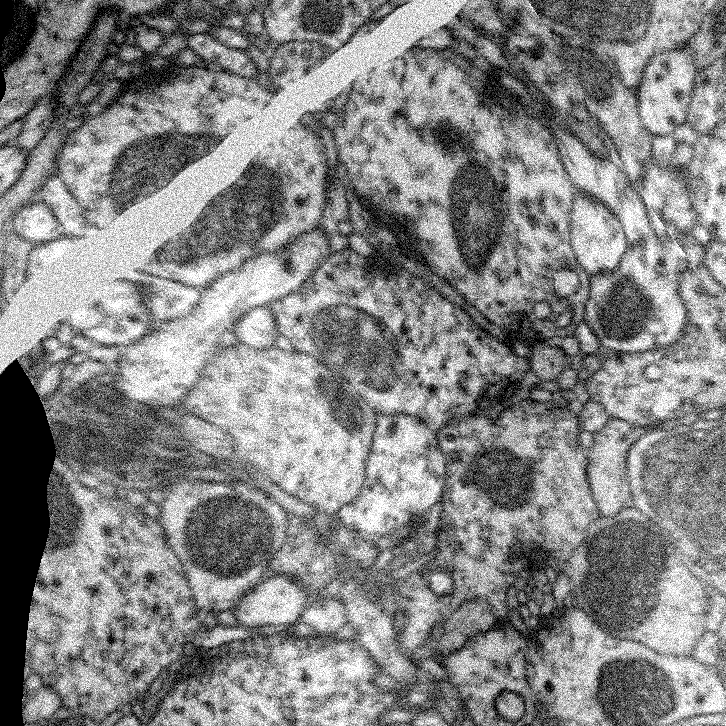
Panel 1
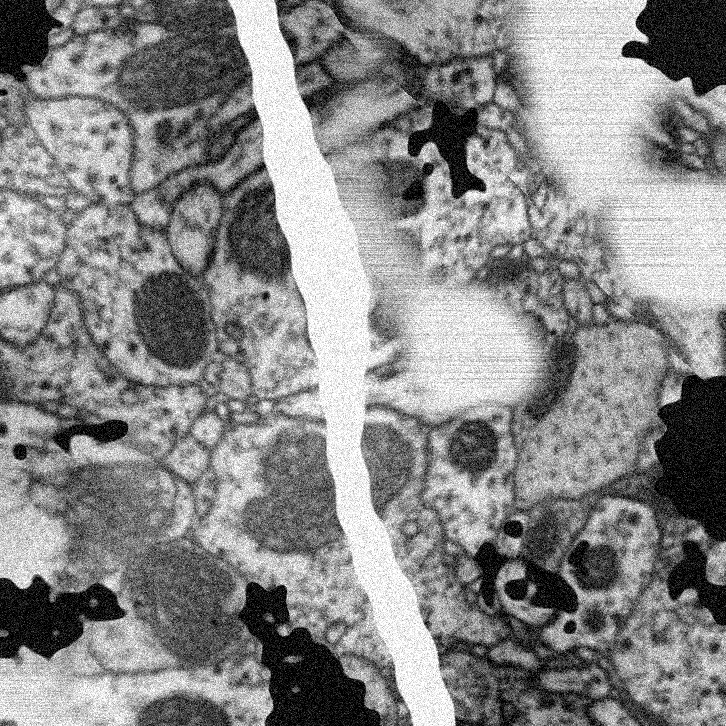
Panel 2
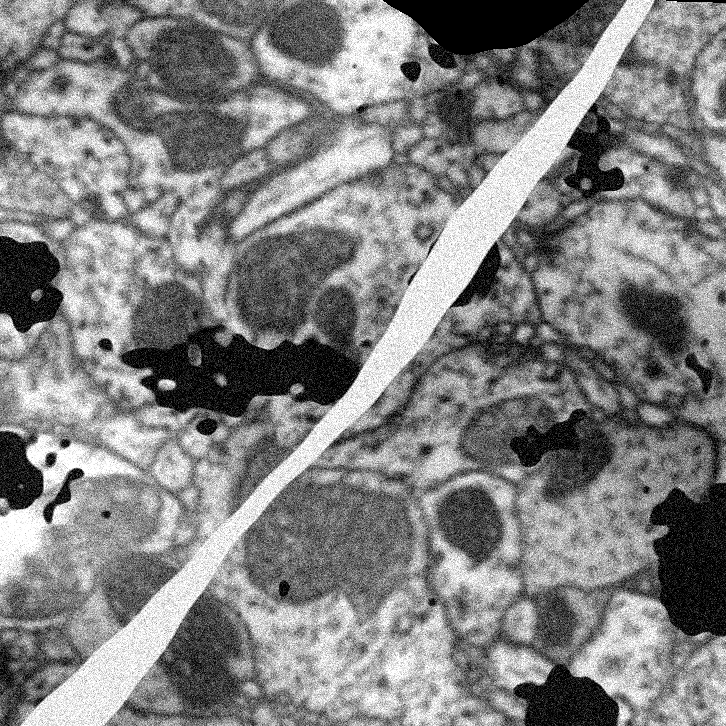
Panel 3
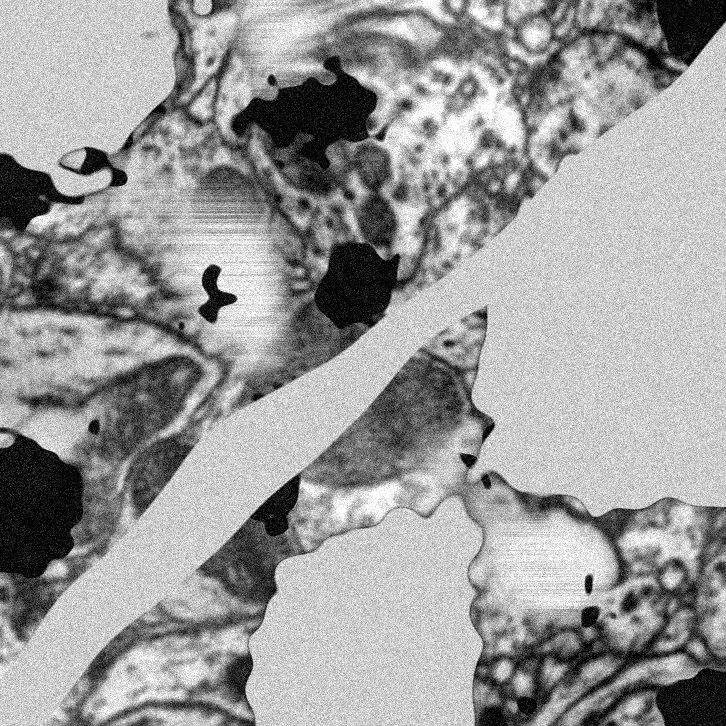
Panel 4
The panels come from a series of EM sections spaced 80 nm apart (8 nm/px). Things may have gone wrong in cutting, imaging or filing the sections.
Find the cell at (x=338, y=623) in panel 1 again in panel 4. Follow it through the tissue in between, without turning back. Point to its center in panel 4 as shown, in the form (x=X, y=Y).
(x=365, y=440)

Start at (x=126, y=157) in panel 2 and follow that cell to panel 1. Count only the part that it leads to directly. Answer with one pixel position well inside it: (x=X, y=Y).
(x=663, y=100)

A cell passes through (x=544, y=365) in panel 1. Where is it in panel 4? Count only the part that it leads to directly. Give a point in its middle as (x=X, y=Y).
(x=287, y=240)

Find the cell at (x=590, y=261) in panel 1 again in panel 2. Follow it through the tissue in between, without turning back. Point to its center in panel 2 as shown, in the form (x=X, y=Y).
(x=190, y=232)

